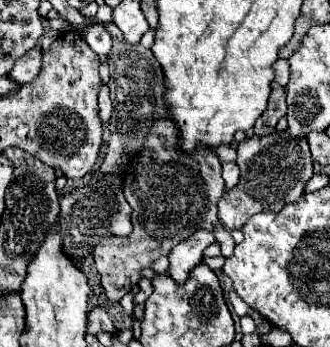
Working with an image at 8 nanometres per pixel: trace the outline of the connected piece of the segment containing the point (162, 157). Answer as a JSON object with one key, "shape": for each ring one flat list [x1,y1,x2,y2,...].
{"shape":[[159,119,145,141,145,151,135,159,125,177,123,193,133,207,133,231,127,237,103,239,93,253,95,267,101,275,103,293,111,301,119,301,123,295,127,295,131,285,137,285,143,277,143,269,153,267,159,257,167,257,177,243,185,241,199,229,213,233,215,241,221,245,223,257,229,257,235,249,231,233,217,217,217,203,225,193,221,161,213,149,197,149,187,155,179,145,181,133,177,123,171,119]]}

